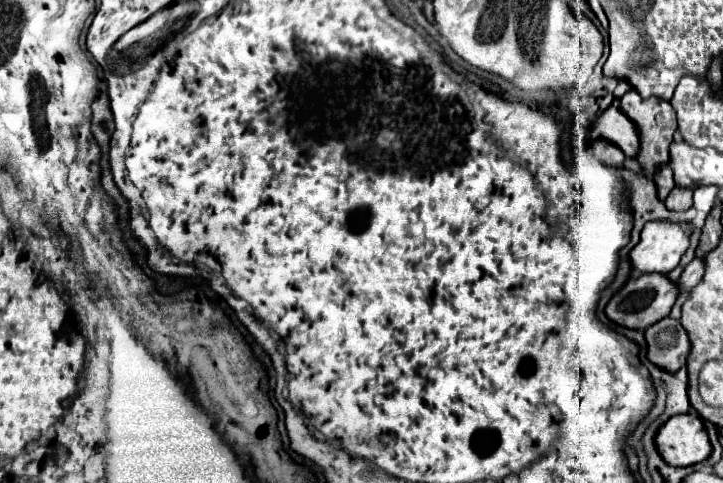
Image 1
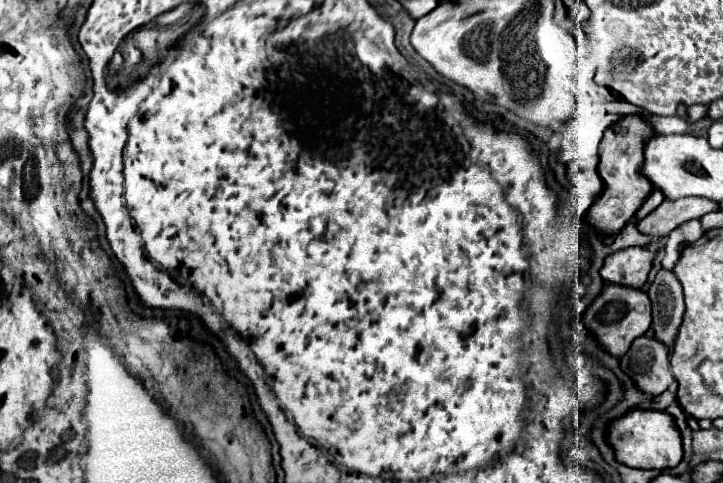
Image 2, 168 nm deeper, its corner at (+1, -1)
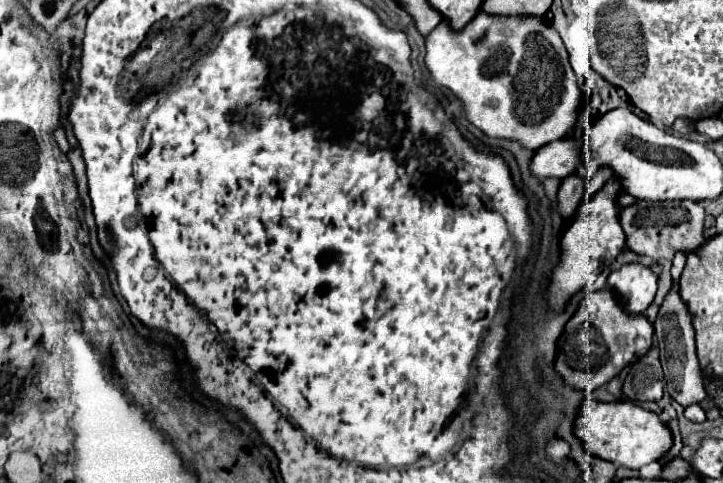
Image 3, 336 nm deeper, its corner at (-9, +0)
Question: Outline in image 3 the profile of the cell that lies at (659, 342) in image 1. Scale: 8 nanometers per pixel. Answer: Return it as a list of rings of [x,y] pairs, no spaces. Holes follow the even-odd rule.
[[[655,348],[631,366],[623,384],[623,396],[633,402],[657,402],[663,396],[663,386],[663,370]]]

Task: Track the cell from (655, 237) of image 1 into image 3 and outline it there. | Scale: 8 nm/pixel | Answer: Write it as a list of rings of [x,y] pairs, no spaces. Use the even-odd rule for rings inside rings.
[[[625,264],[613,270],[607,284],[621,298],[623,310],[631,316],[645,314],[657,292],[657,276],[651,268],[641,264]]]

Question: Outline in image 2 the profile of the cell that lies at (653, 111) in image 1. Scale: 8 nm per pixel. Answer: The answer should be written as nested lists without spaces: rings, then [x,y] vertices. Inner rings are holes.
[[[623,115],[619,121],[615,121],[605,131],[605,145],[599,153],[599,175],[605,181],[605,189],[601,197],[595,201],[595,205],[585,213],[585,219],[603,235],[607,235],[607,243],[611,241],[611,235],[615,235],[619,229],[627,225],[637,213],[637,209],[647,201],[647,197],[653,193],[653,183],[643,175],[643,151],[645,141],[653,135],[651,125],[641,115]]]

